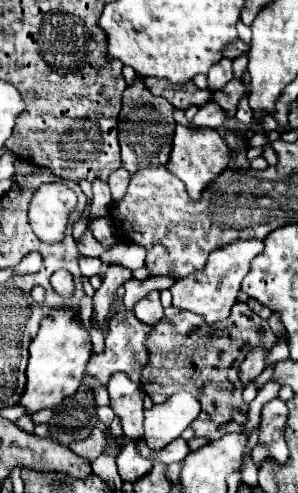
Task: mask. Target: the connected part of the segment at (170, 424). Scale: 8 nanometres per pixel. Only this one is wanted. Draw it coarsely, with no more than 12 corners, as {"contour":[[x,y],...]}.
{"contour":[[180,391],[148,409],[144,441],[158,451],[198,417],[200,403]]}

